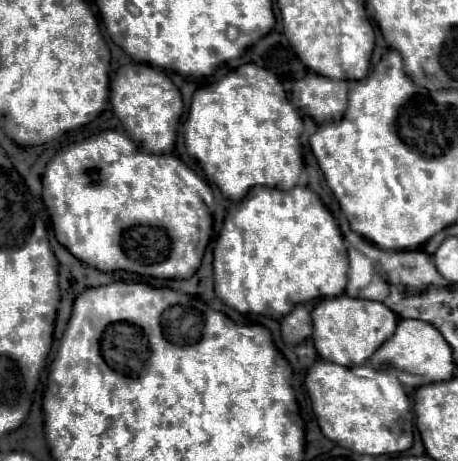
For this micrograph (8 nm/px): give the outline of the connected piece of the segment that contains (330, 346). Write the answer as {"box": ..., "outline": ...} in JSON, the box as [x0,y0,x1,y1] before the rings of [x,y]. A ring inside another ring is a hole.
{"box":[312,295,398,367],"outline":[[[340,295],[322,299],[312,311],[312,321],[314,321],[312,339],[318,355],[324,361],[352,367],[366,363],[370,355],[394,333],[398,315],[392,313],[384,303]]]}

